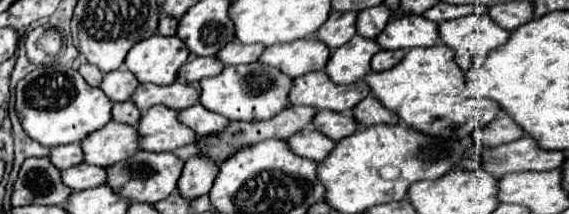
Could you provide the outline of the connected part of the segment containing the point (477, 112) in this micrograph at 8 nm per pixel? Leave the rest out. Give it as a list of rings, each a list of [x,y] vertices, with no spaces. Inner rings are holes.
[[[436,44],[430,48],[412,48],[408,50],[408,54],[404,56],[404,60],[400,64],[396,64],[392,70],[386,72],[372,72],[364,78],[364,82],[372,88],[372,94],[390,110],[398,112],[400,120],[404,124],[410,124],[426,134],[432,136],[470,136],[474,130],[488,126],[500,112],[502,108],[488,98],[468,98],[460,92],[460,88],[464,86],[464,72],[460,68],[456,68],[456,62],[452,62],[452,52],[448,52],[448,48],[444,48],[444,44]]]

